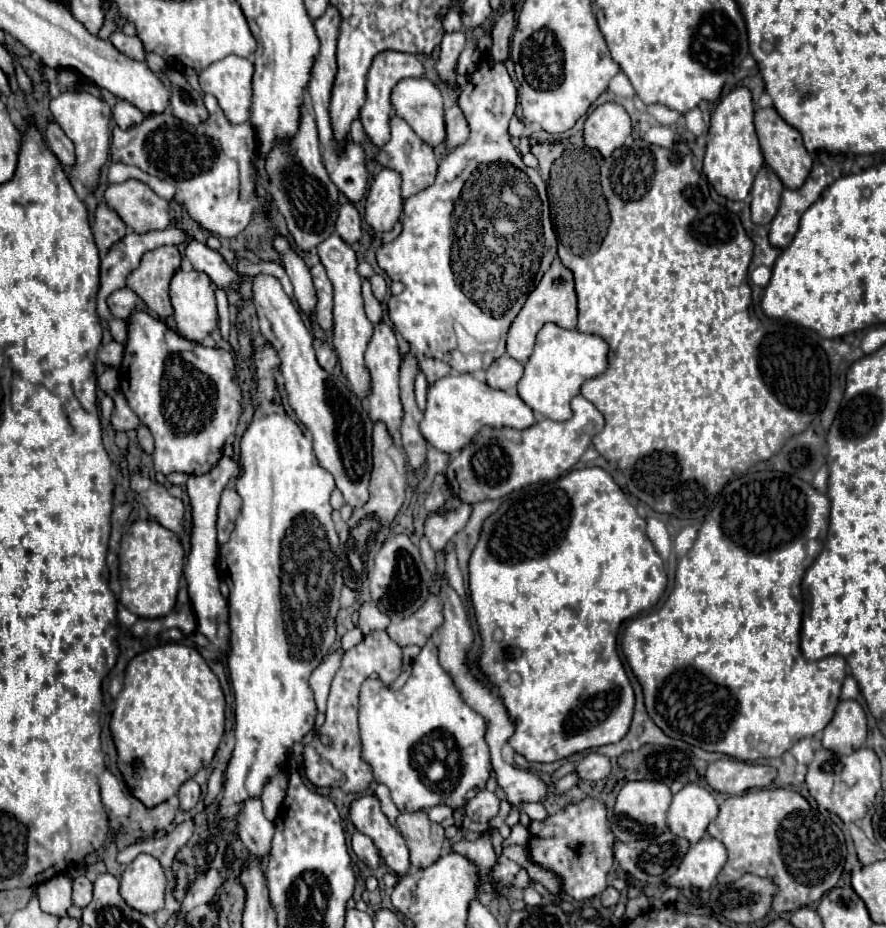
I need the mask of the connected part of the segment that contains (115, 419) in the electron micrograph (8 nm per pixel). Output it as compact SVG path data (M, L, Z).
M115 393L113 399L115 399L115 411L113 411L113 417L111 417L113 429L115 431L131 431L131 429L137 429L141 425L141 419L129 407L127 399L121 393Z

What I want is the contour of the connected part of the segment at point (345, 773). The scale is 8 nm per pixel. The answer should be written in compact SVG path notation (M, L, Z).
M387 631L369 633L359 645L355 645L355 649L349 649L343 657L339 671L333 677L327 699L325 723L321 727L321 735L331 737L331 745L323 745L321 741L309 741L303 753L305 773L309 781L317 787L339 787L345 793L359 793L367 789L373 781L373 769L361 759L361 733L357 727L361 683L371 673L377 673L379 679L385 683L395 681L401 673L401 647L393 643L393 639L389 639Z

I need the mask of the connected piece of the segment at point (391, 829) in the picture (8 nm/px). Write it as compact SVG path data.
M365 795L365 797L351 801L349 819L357 827L357 831L369 835L375 841L389 869L393 869L399 875L403 875L409 869L407 843L403 835L397 831L397 827L389 823L375 795Z

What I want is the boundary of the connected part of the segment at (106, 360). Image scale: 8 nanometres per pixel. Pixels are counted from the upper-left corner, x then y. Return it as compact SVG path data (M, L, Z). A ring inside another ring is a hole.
M111 341L111 343L103 345L103 349L99 351L99 359L107 367L119 367L121 357L123 357L123 345L117 343L117 341Z

